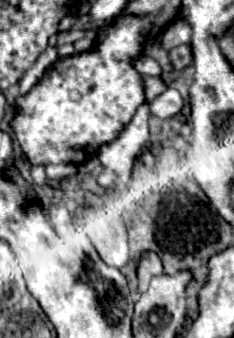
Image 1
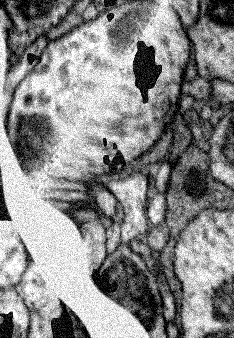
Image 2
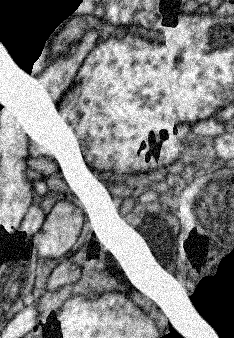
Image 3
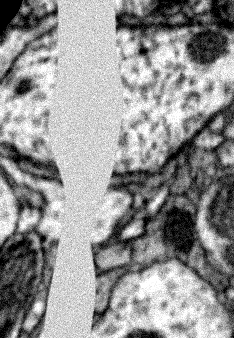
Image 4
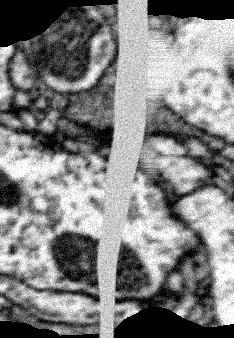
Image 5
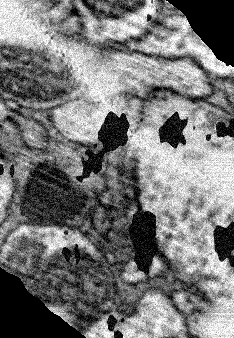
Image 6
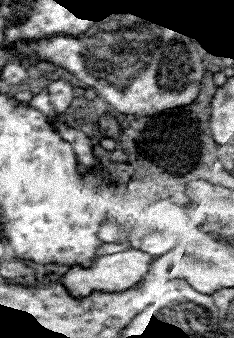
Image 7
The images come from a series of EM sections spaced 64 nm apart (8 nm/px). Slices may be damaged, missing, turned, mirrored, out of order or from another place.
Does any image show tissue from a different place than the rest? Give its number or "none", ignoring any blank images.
none

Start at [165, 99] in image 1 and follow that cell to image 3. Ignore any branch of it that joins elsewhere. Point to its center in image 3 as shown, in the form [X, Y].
[227, 146]

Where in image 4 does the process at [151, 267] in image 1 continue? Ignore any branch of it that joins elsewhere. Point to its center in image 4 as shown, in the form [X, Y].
[112, 257]

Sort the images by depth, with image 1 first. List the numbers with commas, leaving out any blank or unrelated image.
1, 7, 6, 3, 4, 2, 5

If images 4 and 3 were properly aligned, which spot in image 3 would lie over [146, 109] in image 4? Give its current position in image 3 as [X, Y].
[146, 116]

